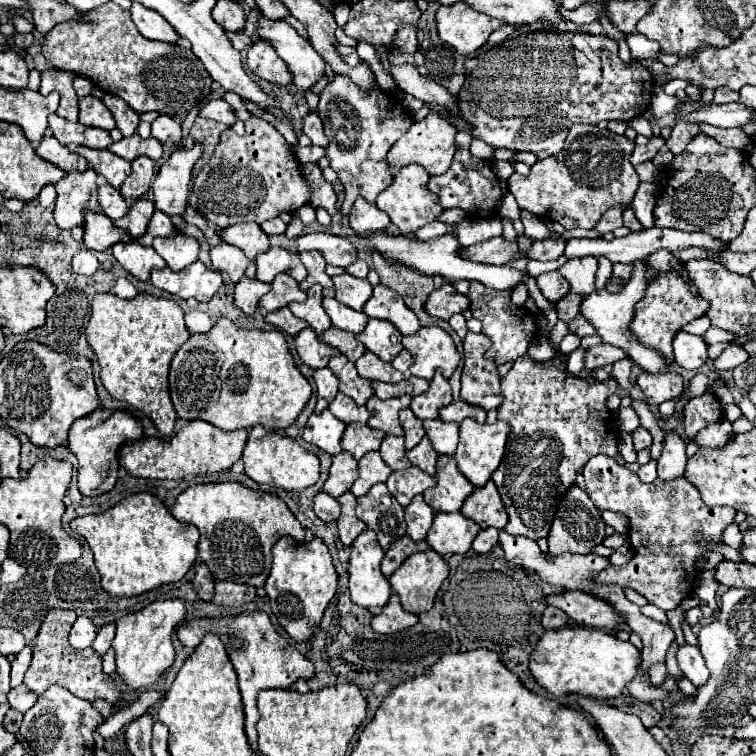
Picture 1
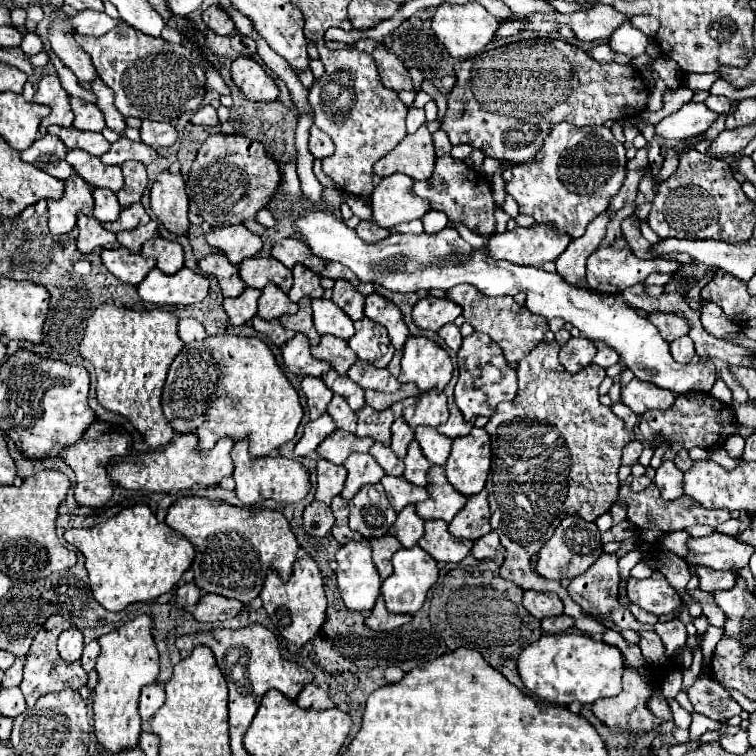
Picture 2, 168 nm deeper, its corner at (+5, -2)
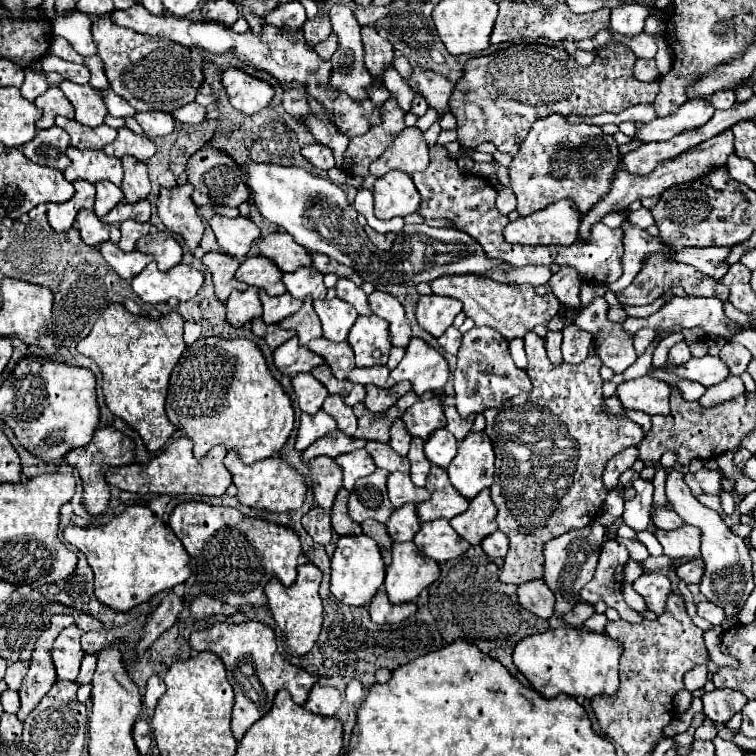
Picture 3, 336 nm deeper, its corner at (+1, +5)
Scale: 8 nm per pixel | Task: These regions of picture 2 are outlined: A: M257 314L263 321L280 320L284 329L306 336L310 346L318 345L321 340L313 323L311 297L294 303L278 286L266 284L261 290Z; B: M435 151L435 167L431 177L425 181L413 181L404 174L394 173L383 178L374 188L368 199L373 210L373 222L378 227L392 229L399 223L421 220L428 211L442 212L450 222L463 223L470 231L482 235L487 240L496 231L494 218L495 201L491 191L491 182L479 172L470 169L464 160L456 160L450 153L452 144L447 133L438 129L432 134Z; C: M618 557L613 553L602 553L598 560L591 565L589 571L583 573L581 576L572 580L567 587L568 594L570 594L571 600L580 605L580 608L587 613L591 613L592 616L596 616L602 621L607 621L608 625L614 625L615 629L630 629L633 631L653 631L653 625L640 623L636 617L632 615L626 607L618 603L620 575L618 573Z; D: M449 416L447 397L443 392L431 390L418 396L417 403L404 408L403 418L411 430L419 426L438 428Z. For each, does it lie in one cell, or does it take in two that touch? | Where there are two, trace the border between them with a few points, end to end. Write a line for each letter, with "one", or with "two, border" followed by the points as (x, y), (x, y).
A: two, border (297, 303), (298, 309), (294, 314), (285, 314), (278, 319)
B: two, border (414, 181), (411, 186), (412, 190), (418, 196), (425, 199), (431, 209)
C: one
D: one

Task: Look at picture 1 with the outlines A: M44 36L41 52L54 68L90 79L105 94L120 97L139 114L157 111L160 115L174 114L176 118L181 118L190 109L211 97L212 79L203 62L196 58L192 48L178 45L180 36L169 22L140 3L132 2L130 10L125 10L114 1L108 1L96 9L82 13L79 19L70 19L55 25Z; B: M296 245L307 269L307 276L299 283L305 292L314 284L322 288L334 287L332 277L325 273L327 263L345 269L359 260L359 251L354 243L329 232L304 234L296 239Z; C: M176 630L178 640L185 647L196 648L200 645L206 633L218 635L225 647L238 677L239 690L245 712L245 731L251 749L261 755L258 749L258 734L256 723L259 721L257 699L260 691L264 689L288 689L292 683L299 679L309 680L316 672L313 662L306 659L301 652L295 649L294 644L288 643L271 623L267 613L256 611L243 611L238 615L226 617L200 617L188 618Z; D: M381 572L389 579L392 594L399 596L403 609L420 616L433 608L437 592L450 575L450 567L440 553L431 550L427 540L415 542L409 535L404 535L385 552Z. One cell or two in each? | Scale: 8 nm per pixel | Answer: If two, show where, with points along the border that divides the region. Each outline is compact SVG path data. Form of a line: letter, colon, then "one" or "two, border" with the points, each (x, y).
A: two, border (130, 10), (129, 14), (134, 26), (146, 38), (177, 44)
B: two, border (299, 252), (317, 249), (322, 254), (326, 263)
C: one
D: two, border (430, 550), (411, 554), (387, 577)

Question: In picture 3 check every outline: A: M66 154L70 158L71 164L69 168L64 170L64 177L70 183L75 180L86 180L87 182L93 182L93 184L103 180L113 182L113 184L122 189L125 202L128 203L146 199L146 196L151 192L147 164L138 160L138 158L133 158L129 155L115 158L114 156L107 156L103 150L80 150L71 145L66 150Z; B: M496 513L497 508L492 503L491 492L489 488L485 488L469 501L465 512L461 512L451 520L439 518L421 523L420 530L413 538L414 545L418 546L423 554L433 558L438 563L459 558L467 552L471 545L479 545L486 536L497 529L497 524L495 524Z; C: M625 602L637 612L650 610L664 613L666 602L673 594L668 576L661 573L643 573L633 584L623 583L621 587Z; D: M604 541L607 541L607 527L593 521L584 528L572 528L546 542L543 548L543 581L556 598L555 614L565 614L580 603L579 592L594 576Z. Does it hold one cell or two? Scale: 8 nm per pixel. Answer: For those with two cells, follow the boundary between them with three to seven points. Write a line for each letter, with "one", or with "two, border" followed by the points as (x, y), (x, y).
A: two, border (121, 158), (123, 177), (119, 187)
B: two, border (449, 520), (449, 525), (470, 545)
C: two, border (633, 584), (632, 588), (645, 601), (648, 608)
D: one

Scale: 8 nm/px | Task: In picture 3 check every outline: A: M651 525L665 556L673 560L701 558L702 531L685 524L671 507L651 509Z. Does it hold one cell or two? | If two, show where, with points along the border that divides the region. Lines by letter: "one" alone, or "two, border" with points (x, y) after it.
A: two, border (684, 525), (669, 530), (653, 528)

